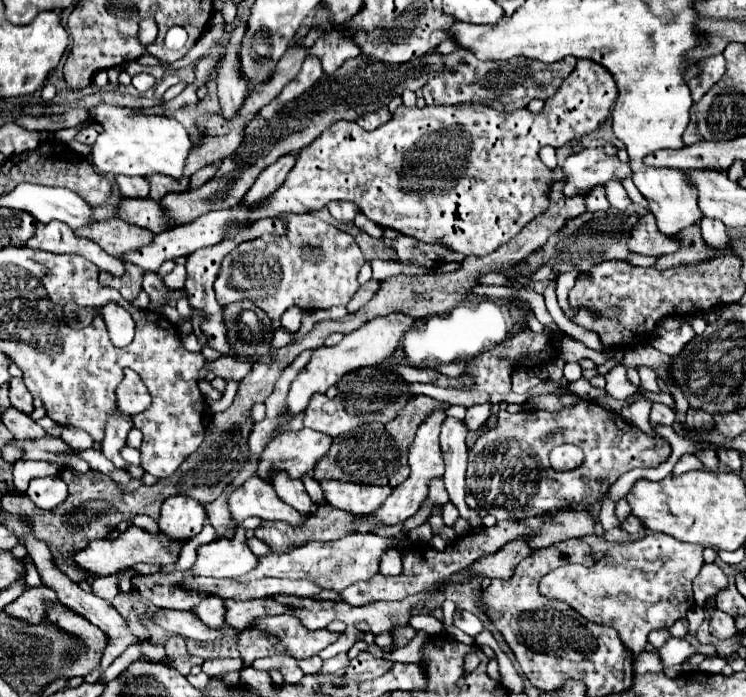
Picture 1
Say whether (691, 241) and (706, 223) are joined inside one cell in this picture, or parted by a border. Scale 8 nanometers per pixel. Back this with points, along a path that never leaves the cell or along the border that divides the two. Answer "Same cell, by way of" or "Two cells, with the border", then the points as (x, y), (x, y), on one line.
Two cells, with the border (699, 225), (702, 232), (703, 240), (706, 240), (706, 243), (709, 246), (711, 246), (711, 248), (714, 248), (718, 251), (727, 251), (729, 248)

